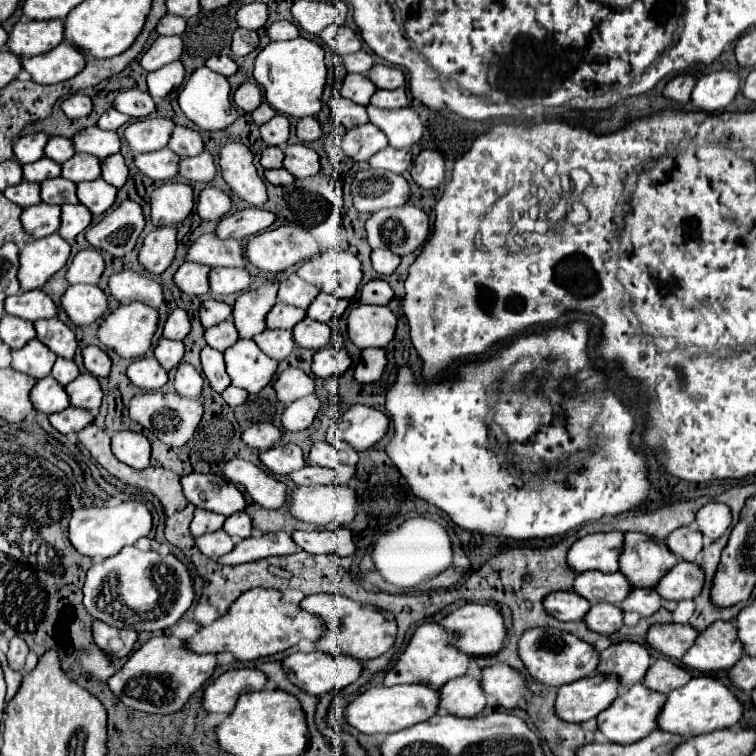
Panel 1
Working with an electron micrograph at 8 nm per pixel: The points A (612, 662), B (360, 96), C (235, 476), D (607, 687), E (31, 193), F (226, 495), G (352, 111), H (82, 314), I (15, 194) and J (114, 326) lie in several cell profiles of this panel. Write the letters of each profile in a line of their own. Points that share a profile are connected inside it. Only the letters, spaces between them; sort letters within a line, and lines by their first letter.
A
B
C
D
E I
F
G
H
J

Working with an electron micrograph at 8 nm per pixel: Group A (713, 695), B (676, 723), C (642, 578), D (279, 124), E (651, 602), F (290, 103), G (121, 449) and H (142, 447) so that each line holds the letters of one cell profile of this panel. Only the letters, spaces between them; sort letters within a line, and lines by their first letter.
A B
C
D
E
F
G H

